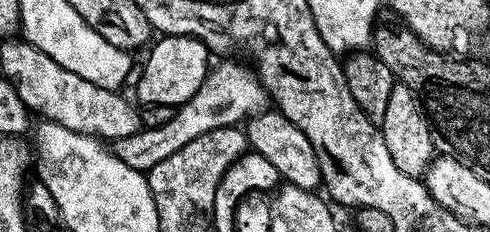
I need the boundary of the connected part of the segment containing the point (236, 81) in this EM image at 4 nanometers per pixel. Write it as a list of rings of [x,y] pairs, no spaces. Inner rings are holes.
[[[227,60],[224,64],[217,63],[210,69],[204,84],[189,98],[187,102],[175,108],[175,116],[165,122],[165,126],[143,128],[129,134],[129,138],[114,141],[113,151],[125,166],[144,174],[151,171],[157,162],[169,158],[169,154],[177,154],[181,146],[193,142],[193,138],[201,138],[209,130],[239,126],[248,118],[254,118],[268,107],[269,97],[258,75],[250,67],[234,64]]]

